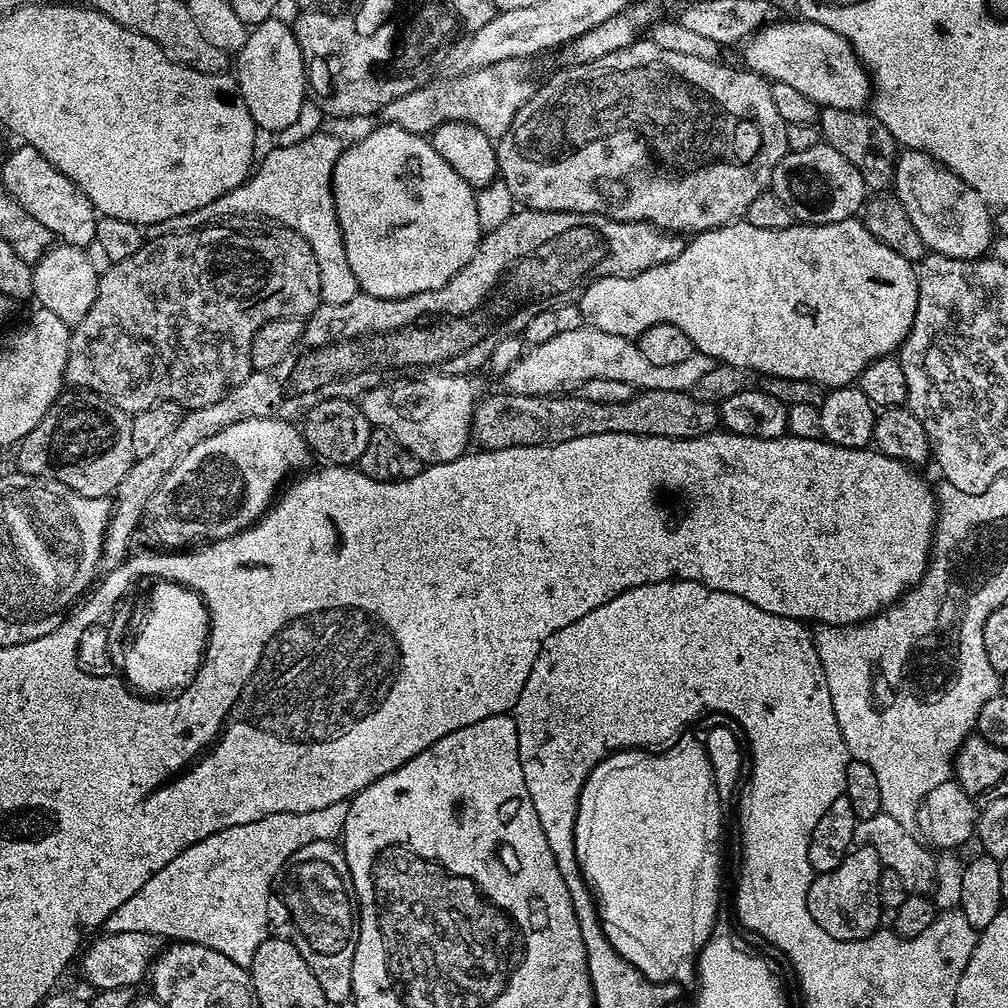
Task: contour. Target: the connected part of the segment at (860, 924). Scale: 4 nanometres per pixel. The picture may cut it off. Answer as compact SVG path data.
M853 847L844 861L834 870L819 873L813 879L808 891L808 909L830 934L839 940L867 940L873 932L881 927L880 914L882 907L879 900L879 876L882 865L875 850Z

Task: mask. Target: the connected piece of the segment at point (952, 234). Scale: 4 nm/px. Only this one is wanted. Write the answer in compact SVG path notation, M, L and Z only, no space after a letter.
M915 150L901 151L895 157L895 172L891 183L896 186L894 195L902 202L908 220L918 230L925 249L938 256L959 260L983 257L983 252L987 253L991 249L994 216L990 205L933 156Z

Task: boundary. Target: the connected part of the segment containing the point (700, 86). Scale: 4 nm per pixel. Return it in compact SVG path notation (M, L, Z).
M651 38L637 39L630 45L622 49L616 49L605 57L590 61L587 64L573 63L573 68L564 68L561 72L556 72L544 85L537 87L533 91L532 97L527 100L514 114L514 122L506 130L506 134L500 137L495 145L496 149L496 166L498 169L499 179L504 180L510 188L510 194L513 195L515 203L522 206L525 204L528 208L533 208L533 213L547 214L550 212L593 212L599 216L609 216L612 220L642 220L646 224L652 224L656 228L663 228L665 232L673 234L695 234L698 232L708 232L711 228L720 228L724 224L731 224L739 221L746 214L750 202L758 198L758 194L765 191L771 185L772 175L778 166L778 162L788 152L788 143L786 142L786 130L788 125L785 124L782 114L778 114L777 108L774 107L774 98L772 97L772 84L765 77L759 76L757 72L750 72L743 66L731 68L730 65L724 64L720 60L707 60L706 58L694 58L694 54L678 54L675 50L664 50L658 46Z

